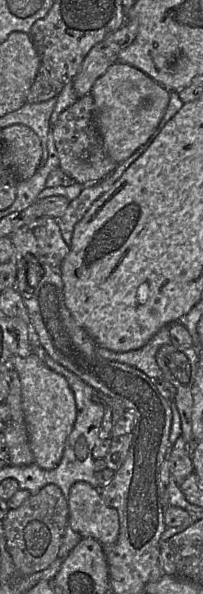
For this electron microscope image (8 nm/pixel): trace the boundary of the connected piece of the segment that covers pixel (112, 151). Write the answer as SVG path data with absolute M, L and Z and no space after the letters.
M117 61L95 81L90 93L94 100L94 121L102 138L104 150L111 159L121 163L153 135L166 112L171 92L143 71Z

